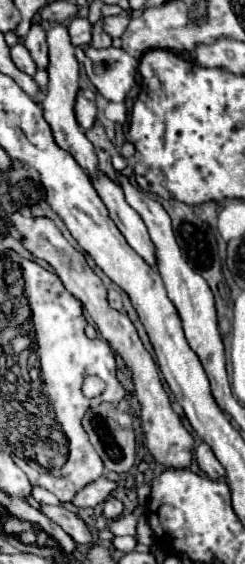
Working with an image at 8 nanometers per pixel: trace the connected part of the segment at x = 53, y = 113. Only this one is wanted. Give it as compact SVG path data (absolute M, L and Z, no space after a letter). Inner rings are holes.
M56 24L56 26L52 26L48 30L48 48L50 48L50 66L48 66L50 82L48 82L48 94L46 94L44 102L42 102L44 120L50 124L56 144L62 150L70 152L74 156L74 160L84 168L86 174L96 176L98 158L94 154L94 146L84 136L84 130L80 128L80 124L76 120L76 114L74 114L74 102L76 102L76 94L78 94L78 60L74 56L74 46L70 42L66 26Z

